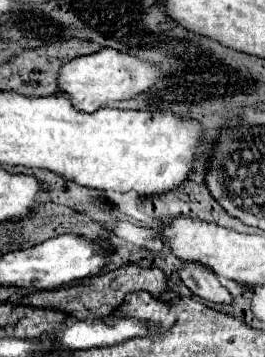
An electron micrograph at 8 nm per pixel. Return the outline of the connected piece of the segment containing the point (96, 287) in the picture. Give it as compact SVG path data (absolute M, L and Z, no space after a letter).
M125 265L107 273L101 273L97 277L91 277L87 281L75 283L75 285L67 285L55 291L39 291L33 293L29 297L23 297L21 303L23 305L39 305L39 307L51 307L51 309L67 309L67 313L71 313L71 317L75 319L105 319L109 321L115 311L123 305L123 297L127 293L135 293L135 291L149 291L151 295L165 293L167 291L167 277L161 269L157 267L139 267L139 265Z

